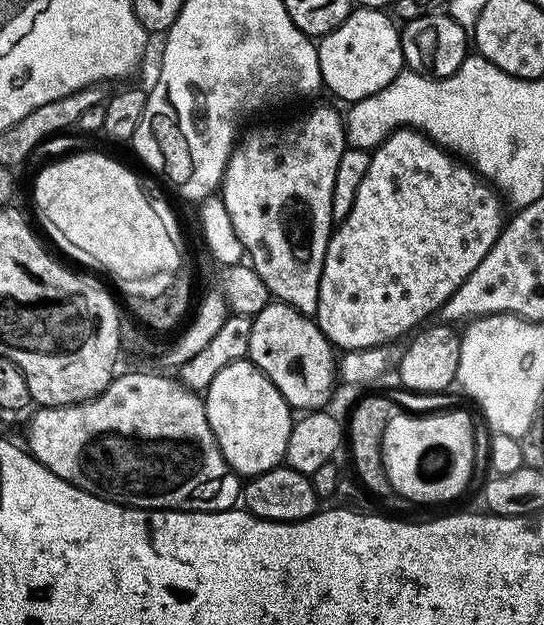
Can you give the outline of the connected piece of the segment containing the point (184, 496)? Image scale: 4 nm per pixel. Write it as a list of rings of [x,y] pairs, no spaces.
[[[129,371],[126,375],[118,374],[107,385],[102,395],[97,395],[87,403],[72,403],[66,407],[41,407],[33,415],[29,423],[29,444],[27,450],[33,458],[38,459],[44,467],[51,469],[55,477],[75,485],[92,495],[101,495],[113,503],[122,503],[125,507],[143,507],[155,511],[180,509],[182,511],[231,511],[238,506],[243,495],[242,480],[229,470],[227,461],[219,449],[219,441],[215,441],[215,433],[211,433],[211,425],[207,421],[205,400],[198,392],[190,391],[184,383],[176,378],[168,379],[165,375],[152,375],[149,371]]]

